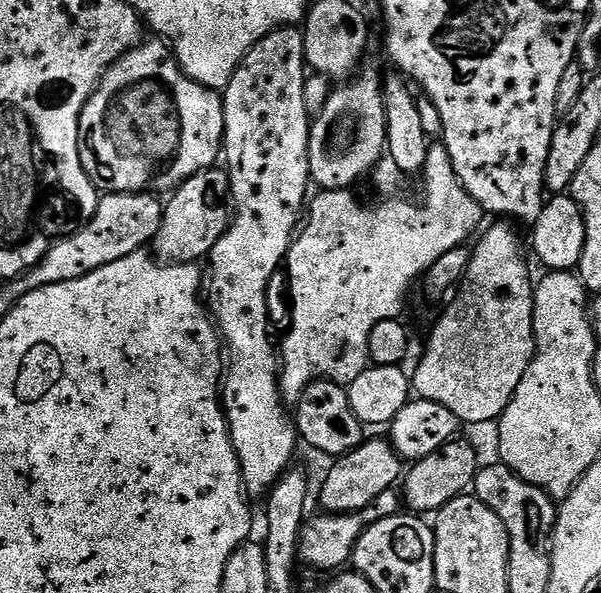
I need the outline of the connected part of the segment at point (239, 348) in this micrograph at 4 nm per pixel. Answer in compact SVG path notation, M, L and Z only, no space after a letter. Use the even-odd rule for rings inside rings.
M295 26L281 27L280 30L271 31L266 37L262 37L262 41L249 49L239 69L232 74L228 86L222 92L222 159L223 162L228 162L226 170L232 190L234 214L227 233L220 238L218 245L214 245L210 256L212 292L209 293L208 299L206 295L206 303L226 344L227 354L228 351L232 354L232 360L229 363L227 360L226 370L222 375L222 406L224 416L228 418L232 444L240 462L244 489L249 496L267 496L281 475L293 466L292 454L296 451L296 443L298 444L298 432L293 416L280 393L278 351L277 348L272 348L272 339L268 336L268 282L287 260L288 248L292 245L294 232L301 222L302 212L309 198L310 111L308 115L308 103L304 100L304 71L306 72L303 30Z

